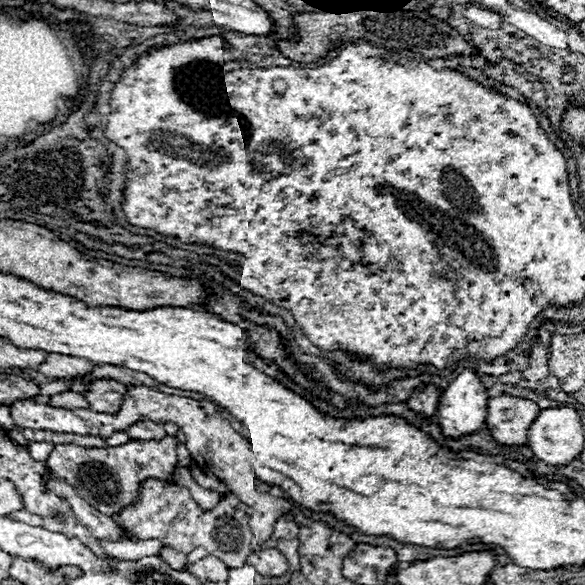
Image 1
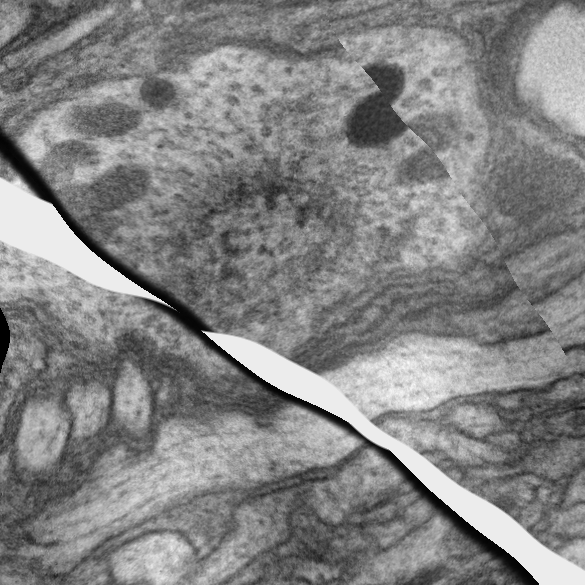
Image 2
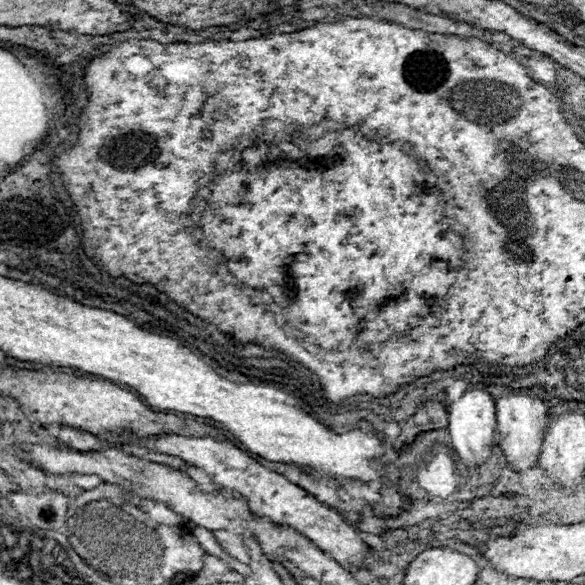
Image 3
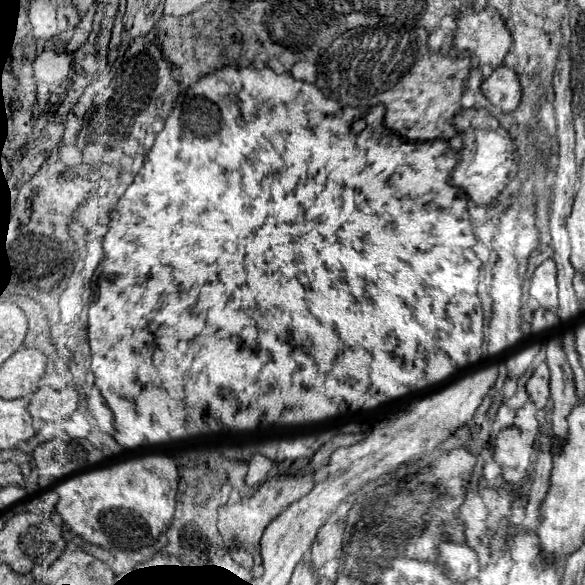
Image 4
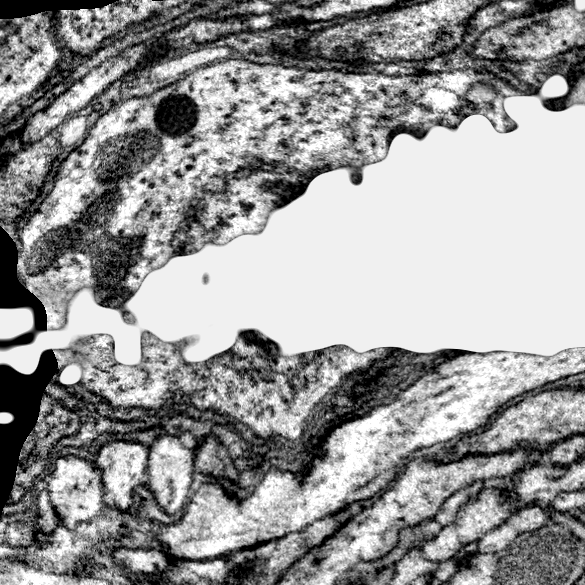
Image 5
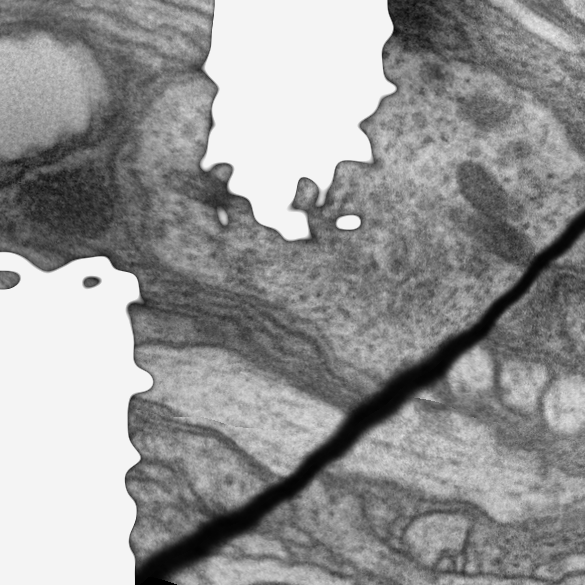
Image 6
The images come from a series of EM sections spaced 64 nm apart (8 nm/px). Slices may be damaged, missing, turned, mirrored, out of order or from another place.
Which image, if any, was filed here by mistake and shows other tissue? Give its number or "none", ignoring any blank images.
4

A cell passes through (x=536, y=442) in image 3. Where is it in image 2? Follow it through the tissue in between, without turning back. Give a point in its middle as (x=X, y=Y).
(x=91, y=406)

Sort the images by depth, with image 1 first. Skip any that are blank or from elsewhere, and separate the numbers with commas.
1, 6, 2, 5, 3

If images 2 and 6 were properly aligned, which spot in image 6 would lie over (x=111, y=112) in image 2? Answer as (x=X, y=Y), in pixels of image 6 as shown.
(x=484, y=101)

